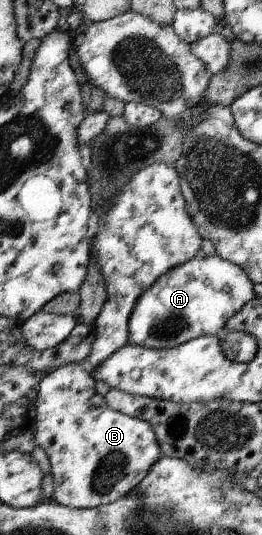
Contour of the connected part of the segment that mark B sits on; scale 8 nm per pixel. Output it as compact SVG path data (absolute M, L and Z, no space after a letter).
M81 362L67 363L49 370L39 381L35 394L36 417L32 433L36 444L47 452L52 466L53 500L71 508L88 509L108 505L134 493L162 455L152 424L112 409L103 396L95 392L95 382L90 370L84 369Z

